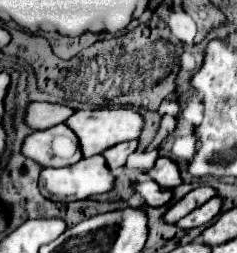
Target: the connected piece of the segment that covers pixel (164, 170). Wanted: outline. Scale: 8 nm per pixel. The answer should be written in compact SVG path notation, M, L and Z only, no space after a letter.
M158 157L156 165L152 171L148 171L148 177L152 177L158 185L162 187L178 187L182 185L182 177L180 177L180 167L172 161L172 159L166 159L166 157Z

